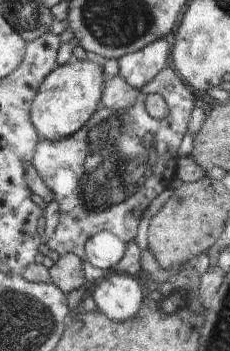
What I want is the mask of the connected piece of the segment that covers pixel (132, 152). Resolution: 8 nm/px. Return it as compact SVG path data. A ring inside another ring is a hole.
M171 65L166 66L156 77L139 89L134 105L128 110L112 110L100 107L92 117L74 135L64 139L40 139L36 144L36 151L32 156L32 165L36 169L44 185L54 193L54 200L59 205L60 218L54 235L47 243L51 251L59 255L74 253L83 263L83 272L87 286L107 278L113 273L122 273L124 269L100 269L88 264L85 253L85 243L99 231L109 231L116 234L124 243L136 239L138 225L144 217L144 211L152 200L170 188L172 181L177 177L179 158L177 151L184 134L187 131L191 111L195 108L196 94L188 90L178 73ZM150 93L160 93L166 102L169 114L163 120L151 118L146 112L144 102Z

